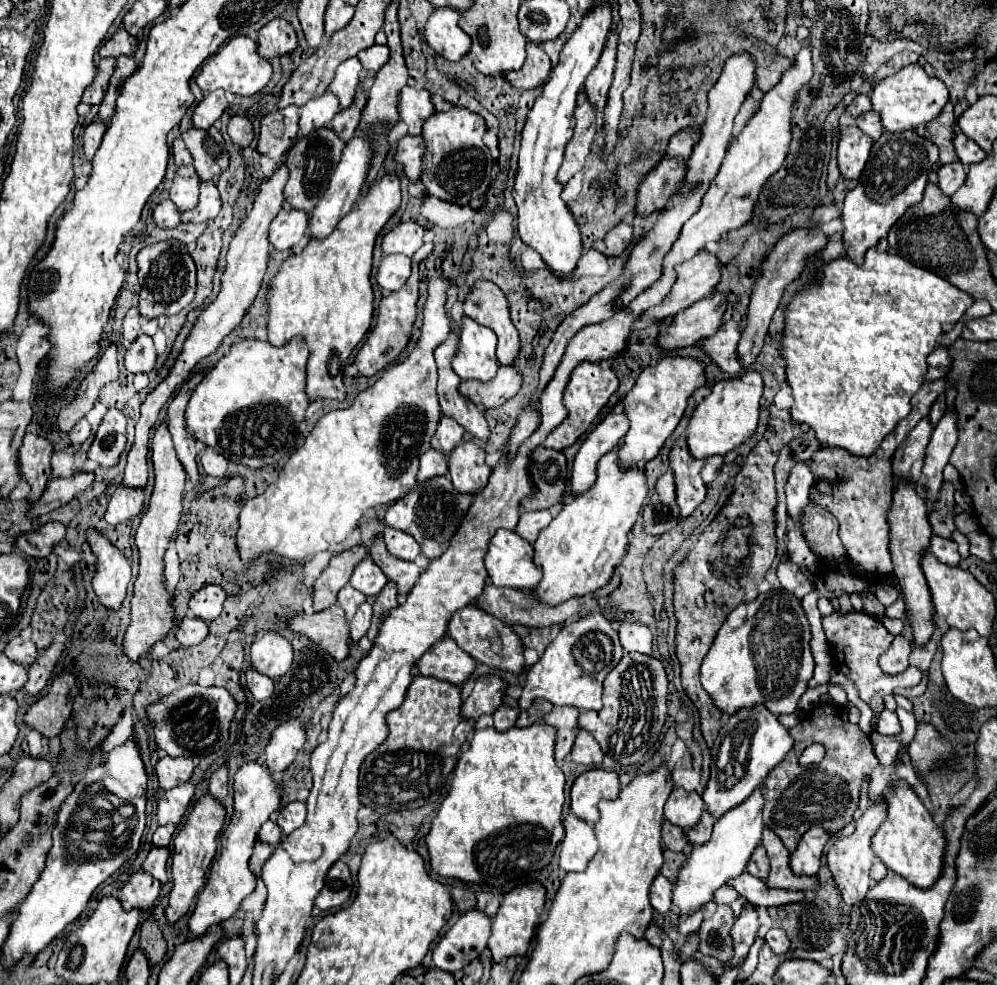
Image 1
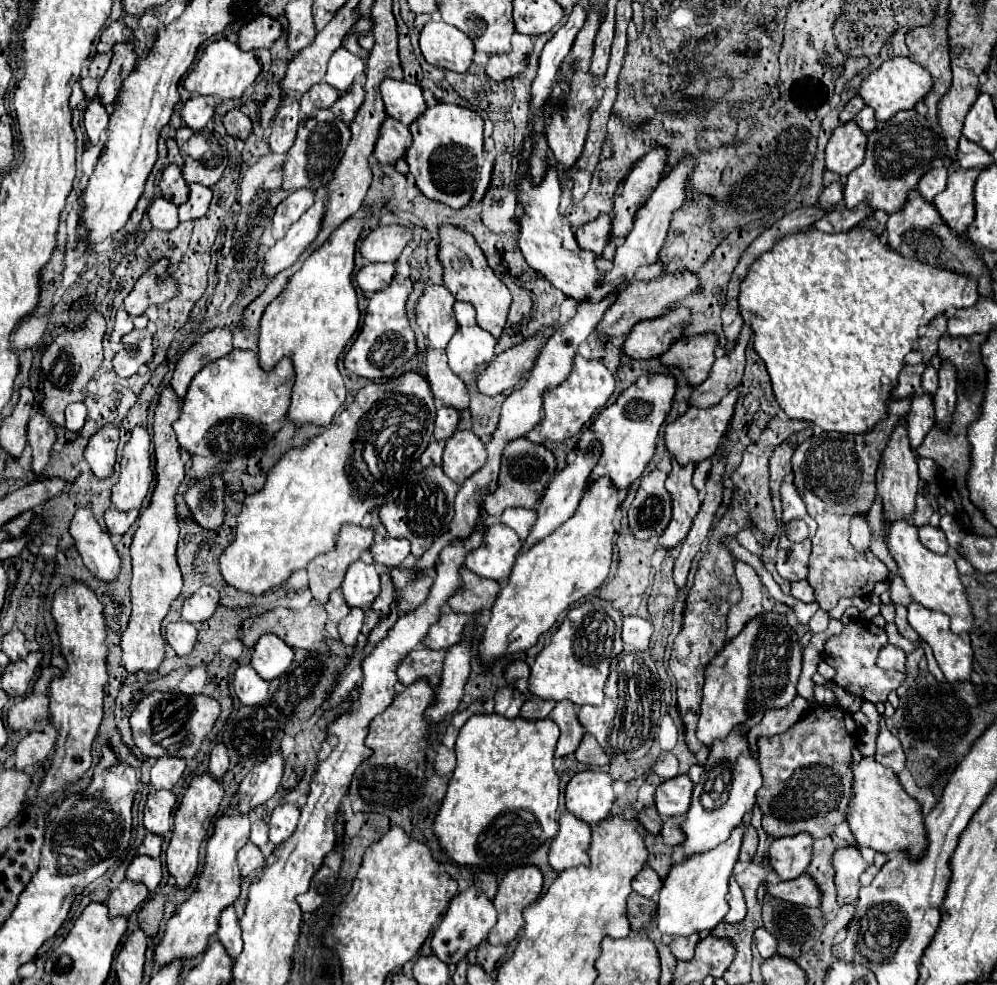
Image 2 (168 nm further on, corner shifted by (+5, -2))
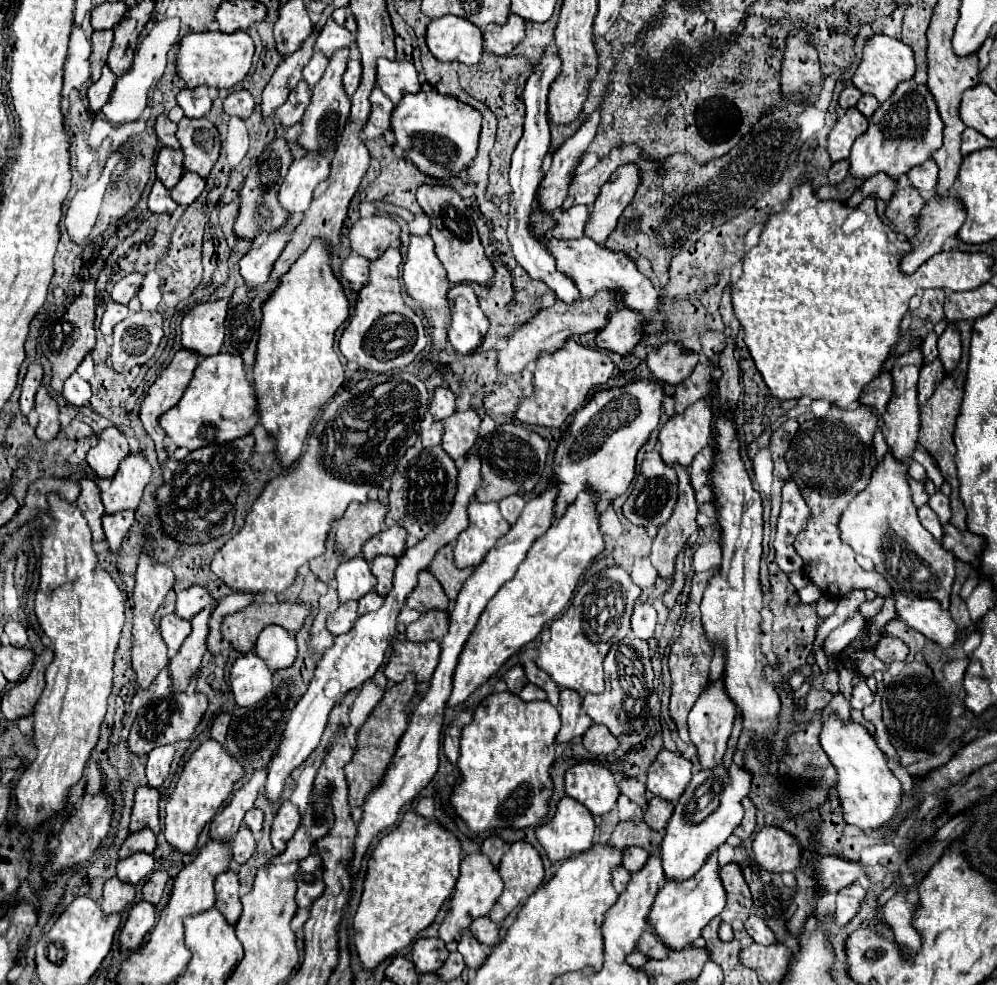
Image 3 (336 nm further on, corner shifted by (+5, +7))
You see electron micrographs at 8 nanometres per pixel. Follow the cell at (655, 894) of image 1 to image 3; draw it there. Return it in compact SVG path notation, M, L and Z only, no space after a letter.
M631 846L631 848L625 848L625 858L623 858L623 866L635 874L639 872L649 860L649 854L643 850L643 848L637 848L637 846Z

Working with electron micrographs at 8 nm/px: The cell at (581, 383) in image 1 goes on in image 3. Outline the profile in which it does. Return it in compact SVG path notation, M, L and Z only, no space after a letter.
M575 340L565 342L561 350L555 354L543 354L543 358L537 360L535 368L535 392L531 398L521 400L517 406L517 420L523 424L537 424L547 428L559 428L575 410L579 410L589 392L607 384L607 380L613 374L613 362L607 354L601 350L591 350Z

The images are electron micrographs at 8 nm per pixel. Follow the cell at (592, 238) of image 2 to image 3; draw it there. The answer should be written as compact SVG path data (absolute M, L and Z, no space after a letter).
M571 206L567 212L557 212L555 220L559 220L559 226L551 230L555 238L583 238L585 226L591 218L591 212L587 206Z

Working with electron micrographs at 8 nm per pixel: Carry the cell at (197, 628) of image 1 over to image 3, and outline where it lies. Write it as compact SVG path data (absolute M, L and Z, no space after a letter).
M167 614L167 616L161 618L159 630L161 630L165 644L173 650L179 650L179 646L191 634L191 622L185 620L185 618L179 618L177 614Z

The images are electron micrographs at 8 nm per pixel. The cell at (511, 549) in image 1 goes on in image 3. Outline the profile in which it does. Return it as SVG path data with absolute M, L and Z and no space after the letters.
M471 500L469 506L469 526L459 534L453 548L457 568L479 566L495 542L511 530L507 520L501 516L499 504L481 504Z

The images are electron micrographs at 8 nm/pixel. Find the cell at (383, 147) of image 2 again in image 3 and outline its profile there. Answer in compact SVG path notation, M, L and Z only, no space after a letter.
M375 88L371 92L371 118L367 120L367 126L363 128L361 138L363 140L383 138L383 134L387 130L391 130L393 108L395 108L395 104L379 88Z

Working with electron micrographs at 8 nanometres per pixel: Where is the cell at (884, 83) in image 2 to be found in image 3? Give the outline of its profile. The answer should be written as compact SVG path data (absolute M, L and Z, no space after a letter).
M875 34L867 46L863 48L863 60L853 76L853 84L863 92L875 96L879 102L885 102L897 88L899 82L911 80L915 76L915 58L913 50L903 44L901 40L895 40L885 34Z

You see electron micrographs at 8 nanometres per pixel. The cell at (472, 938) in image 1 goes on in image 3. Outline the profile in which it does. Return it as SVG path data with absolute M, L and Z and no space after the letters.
M475 852L475 854L467 856L461 862L461 876L459 876L455 892L453 892L453 896L449 900L447 916L439 926L439 938L445 944L451 942L451 940L459 940L463 930L467 930L475 918L481 918L481 916L489 914L489 910L493 908L493 904L499 900L501 894L503 894L503 882L501 882L499 874L497 874L497 870L493 868L493 864L489 862L489 858L485 854L481 854L481 852Z

